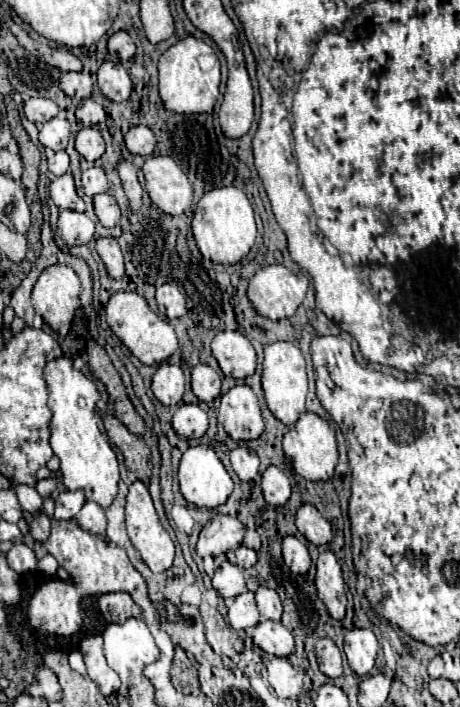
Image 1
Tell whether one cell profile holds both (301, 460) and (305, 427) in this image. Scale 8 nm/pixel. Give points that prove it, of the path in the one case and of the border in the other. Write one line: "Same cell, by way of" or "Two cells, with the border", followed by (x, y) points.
Same cell, by way of (305, 455)

